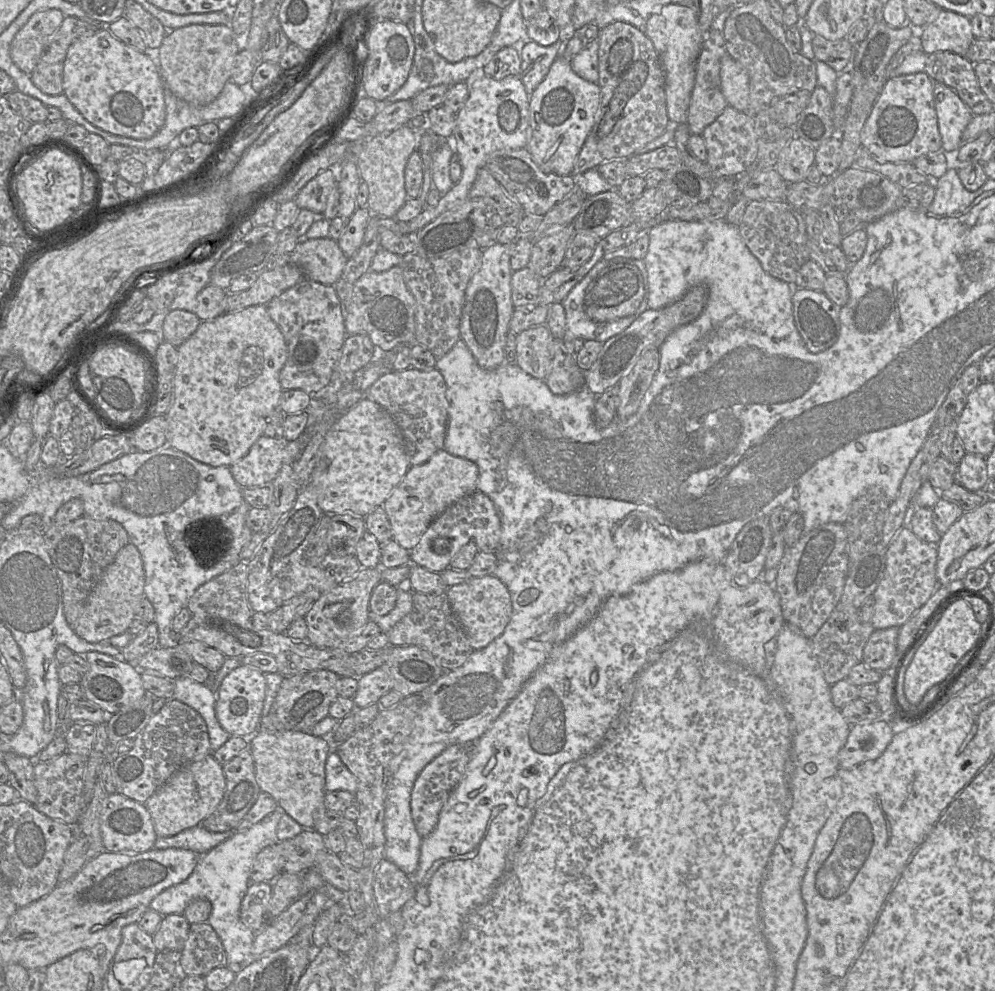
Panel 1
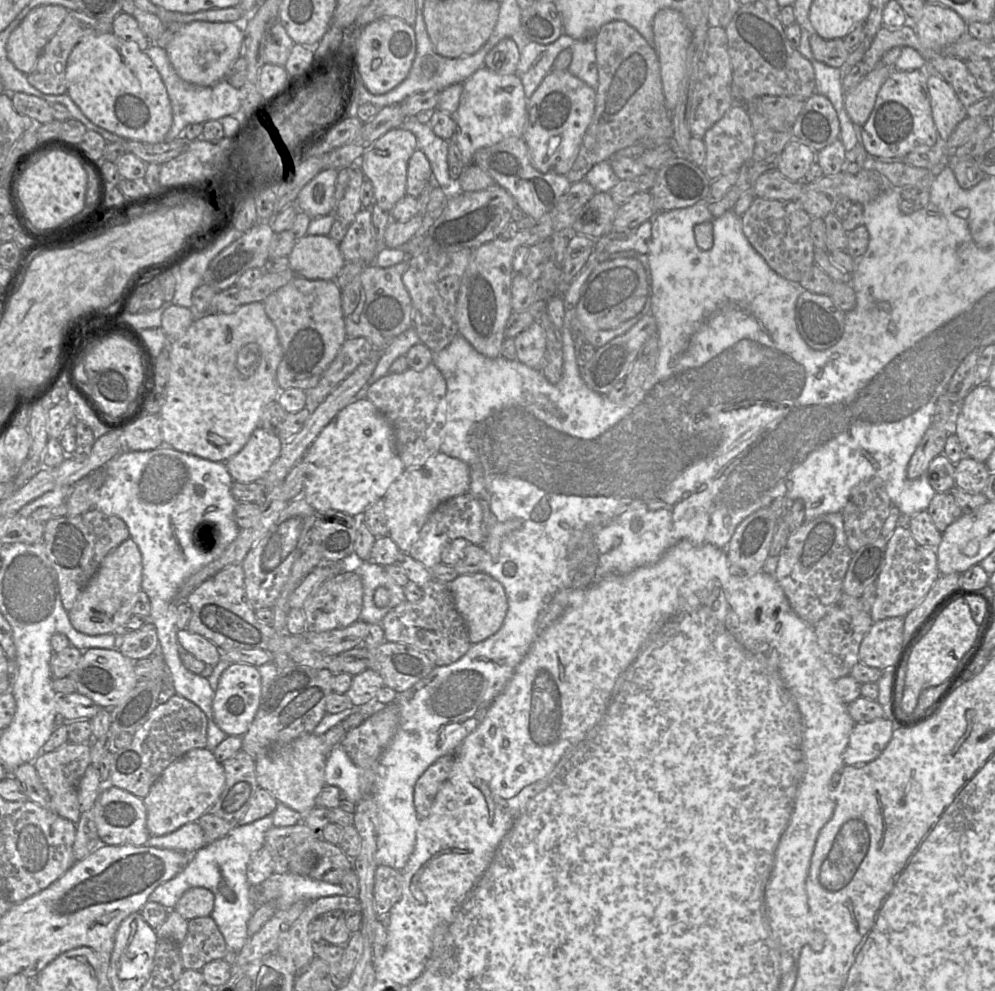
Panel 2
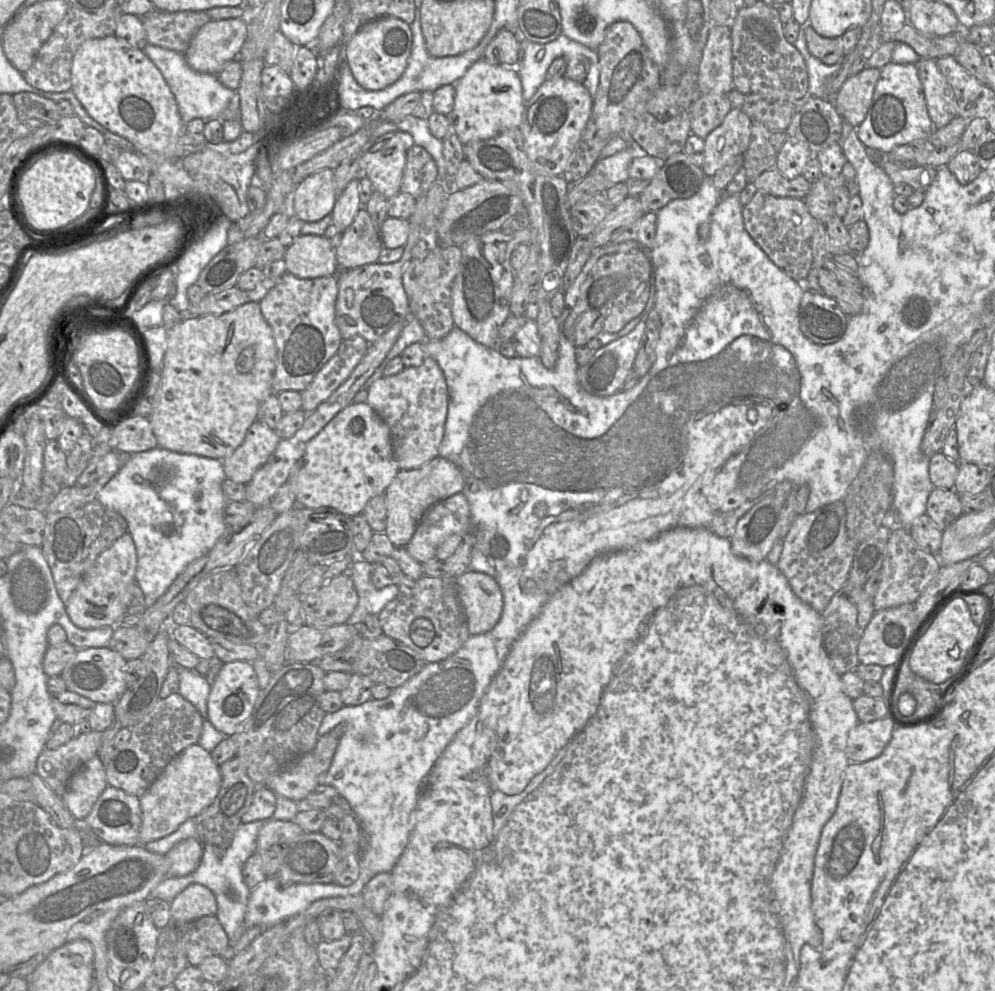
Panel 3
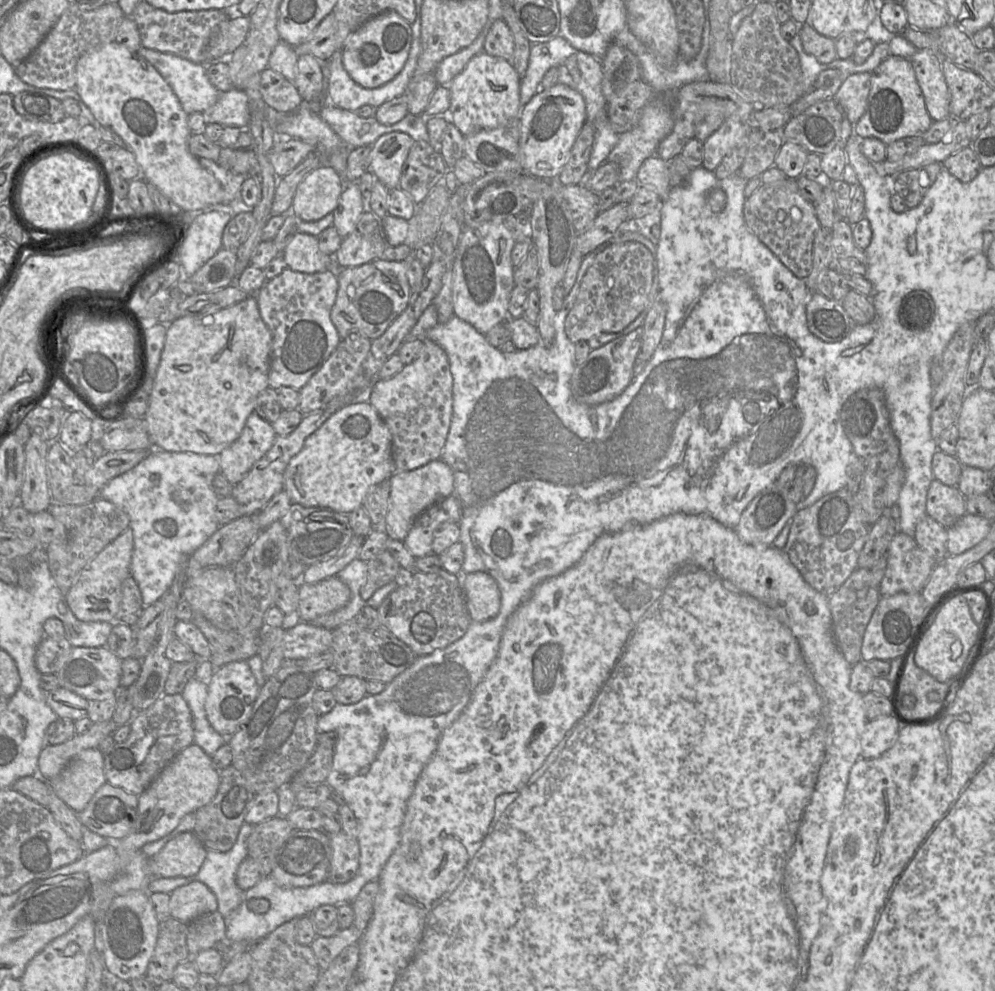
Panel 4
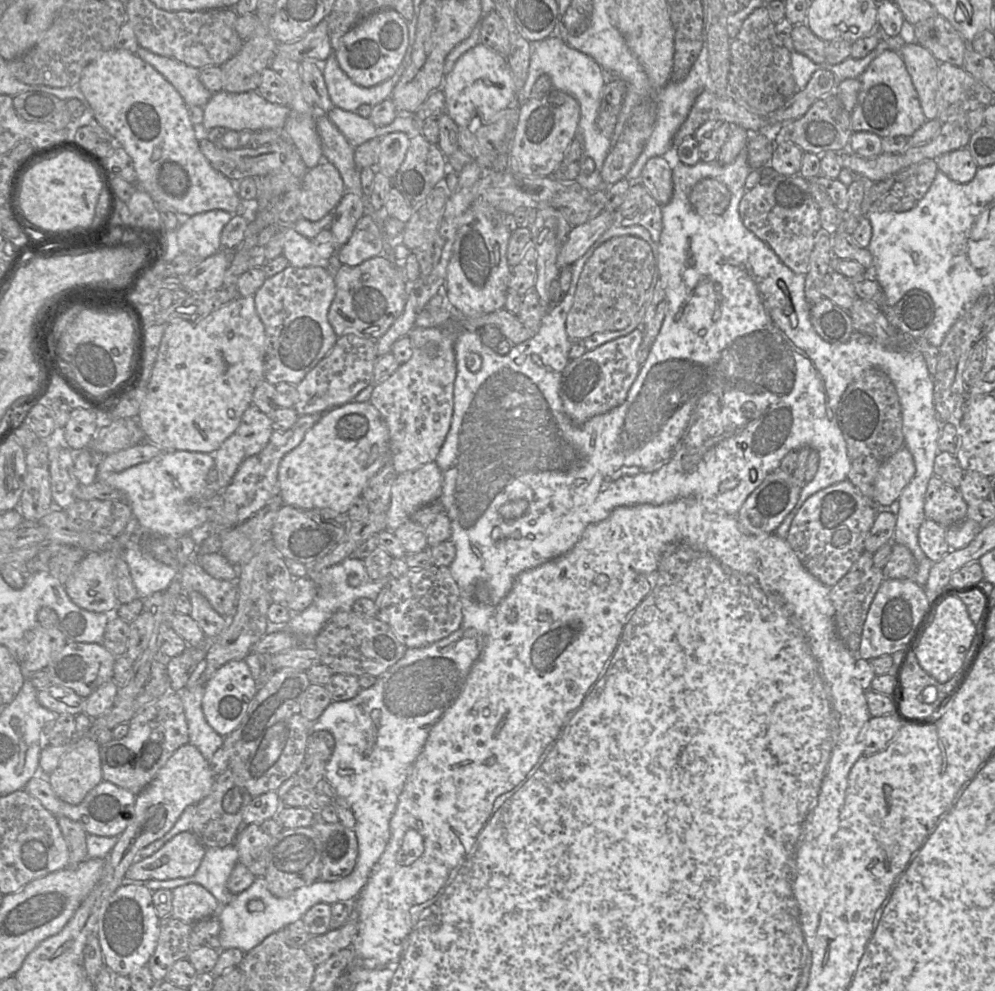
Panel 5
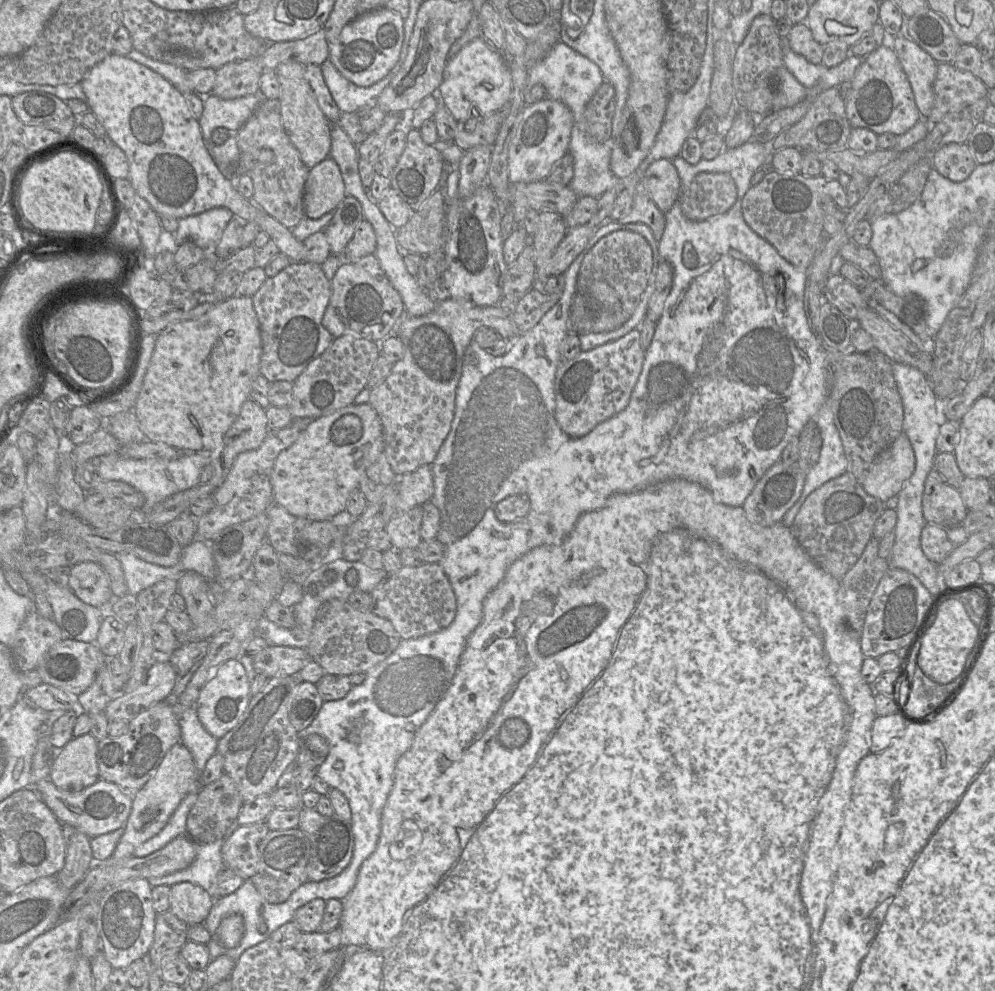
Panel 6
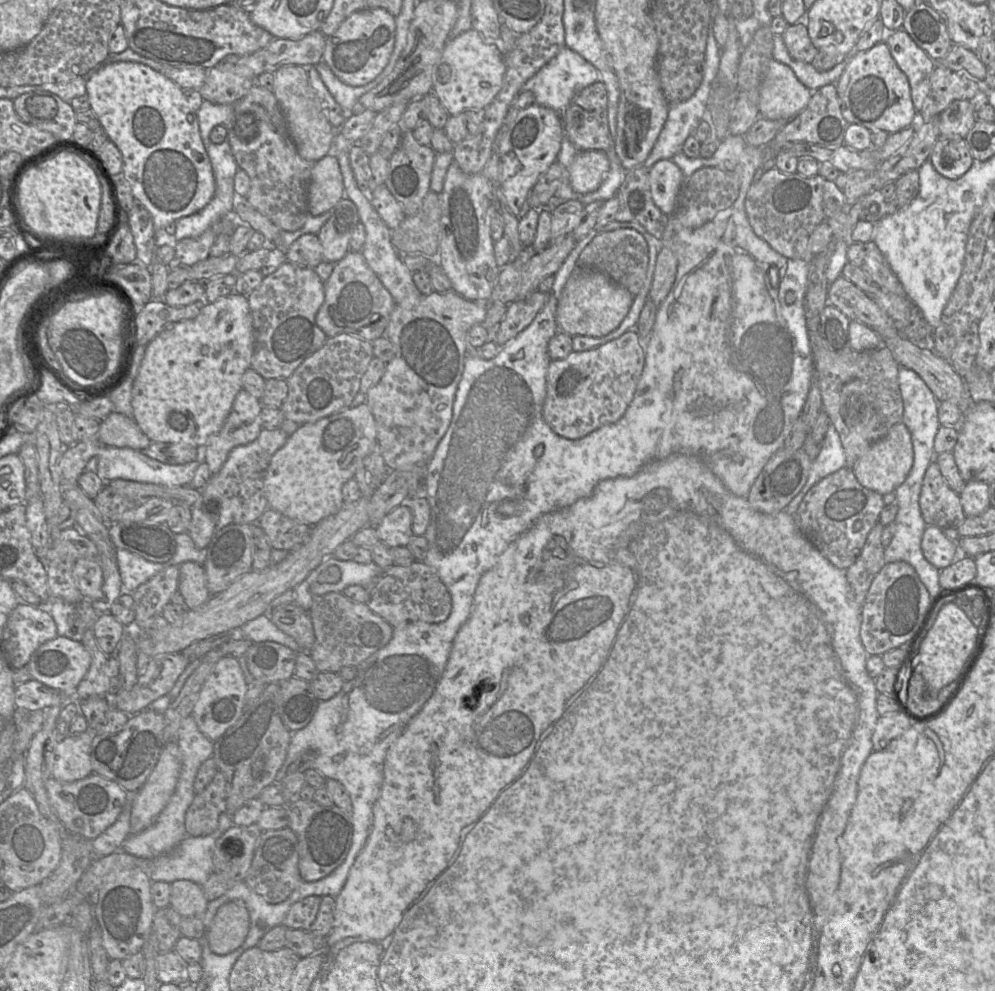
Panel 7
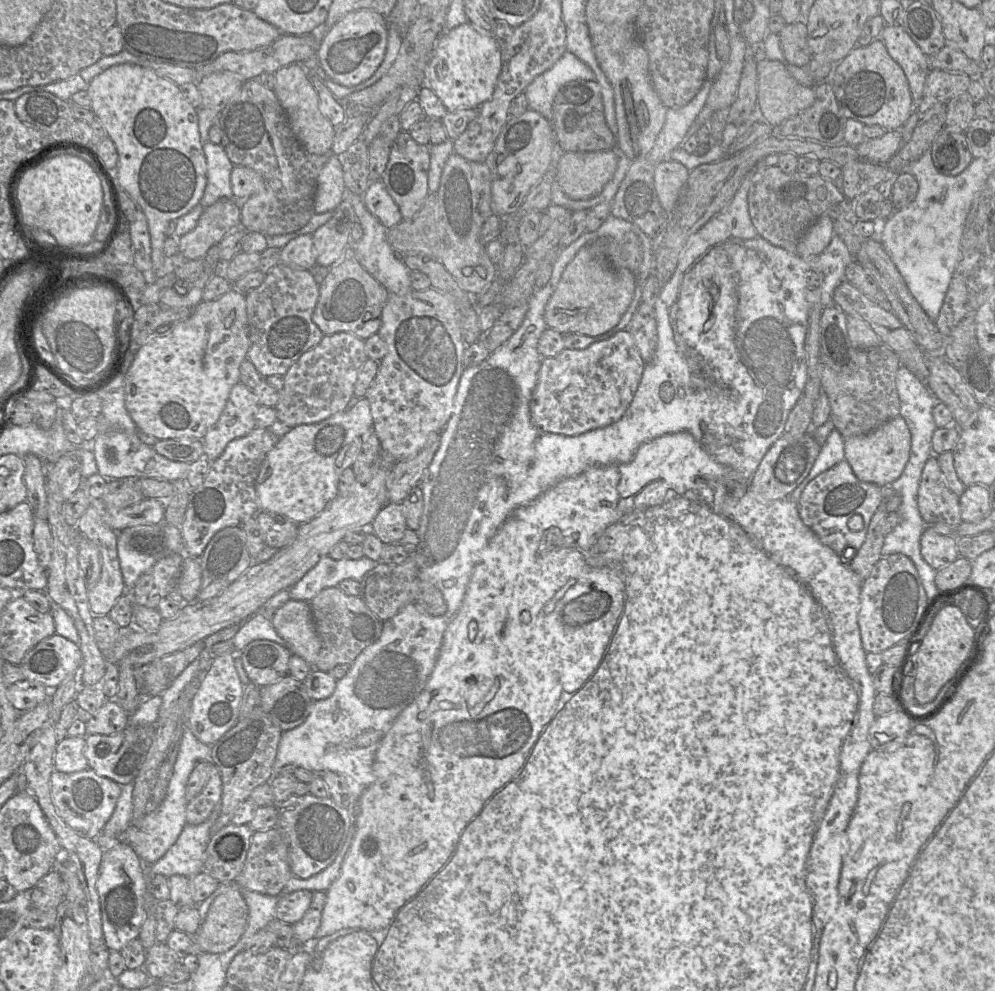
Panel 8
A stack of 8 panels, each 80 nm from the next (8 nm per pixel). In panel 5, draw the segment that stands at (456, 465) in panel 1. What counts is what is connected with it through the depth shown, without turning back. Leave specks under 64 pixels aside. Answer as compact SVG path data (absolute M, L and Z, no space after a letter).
M435 461L398 474L391 490L387 530L394 532L420 507L439 501L442 485L442 472Z

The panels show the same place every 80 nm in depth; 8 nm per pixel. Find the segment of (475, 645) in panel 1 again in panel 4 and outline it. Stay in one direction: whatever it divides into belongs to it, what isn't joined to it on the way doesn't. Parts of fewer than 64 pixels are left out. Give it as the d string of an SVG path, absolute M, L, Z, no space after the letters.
M472 572L462 577L467 609L473 621L483 622L496 617L501 594L496 580L485 572Z

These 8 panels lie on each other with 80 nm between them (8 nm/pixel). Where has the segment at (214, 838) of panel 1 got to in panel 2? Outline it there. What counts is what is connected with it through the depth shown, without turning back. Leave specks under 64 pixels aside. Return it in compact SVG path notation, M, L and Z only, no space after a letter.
M191 822L170 834L150 836L144 846L195 853L206 845L203 830L197 822Z

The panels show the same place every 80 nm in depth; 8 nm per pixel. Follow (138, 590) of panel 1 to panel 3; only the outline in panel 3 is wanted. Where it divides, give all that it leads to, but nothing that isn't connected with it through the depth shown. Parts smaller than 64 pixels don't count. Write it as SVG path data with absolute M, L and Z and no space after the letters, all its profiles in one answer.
M127 532L103 551L84 574L71 594L66 610L71 621L82 629L116 626L124 616L126 593L136 583L137 551L132 535Z

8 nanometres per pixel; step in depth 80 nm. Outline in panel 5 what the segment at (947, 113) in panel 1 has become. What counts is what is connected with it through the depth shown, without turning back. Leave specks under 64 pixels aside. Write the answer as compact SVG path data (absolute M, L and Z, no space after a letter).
M917 42L906 43L899 50L899 54L911 76L926 121L936 119L940 62L927 48Z

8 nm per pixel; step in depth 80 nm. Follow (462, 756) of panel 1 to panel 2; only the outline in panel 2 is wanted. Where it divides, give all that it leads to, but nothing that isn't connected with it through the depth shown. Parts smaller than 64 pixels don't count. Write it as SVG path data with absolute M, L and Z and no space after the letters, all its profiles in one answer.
M455 754L439 757L419 777L414 786L414 806L419 819L427 817L435 797L448 779L454 765Z

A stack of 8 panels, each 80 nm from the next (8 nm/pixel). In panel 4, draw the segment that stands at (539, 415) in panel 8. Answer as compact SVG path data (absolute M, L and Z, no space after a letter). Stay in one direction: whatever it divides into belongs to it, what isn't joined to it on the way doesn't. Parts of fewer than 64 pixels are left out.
M642 326L602 347L591 350L584 362L577 364L570 378L571 394L579 403L590 406L611 401L619 396L634 379L633 366L640 353Z

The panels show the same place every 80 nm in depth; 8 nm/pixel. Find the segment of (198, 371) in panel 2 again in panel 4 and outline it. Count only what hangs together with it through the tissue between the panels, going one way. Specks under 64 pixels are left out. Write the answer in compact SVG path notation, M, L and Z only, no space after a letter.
M256 294L249 295L247 299L233 306L222 309L203 317L184 316L175 319L167 325L167 333L164 347L160 357L160 363L154 378L154 385L150 396L150 404L144 416L146 428L152 447L168 452L193 452L200 455L219 455L221 452L236 441L245 426L249 415L255 411L255 405L258 395L269 387L269 358L272 347L272 334L265 322L263 321Z

